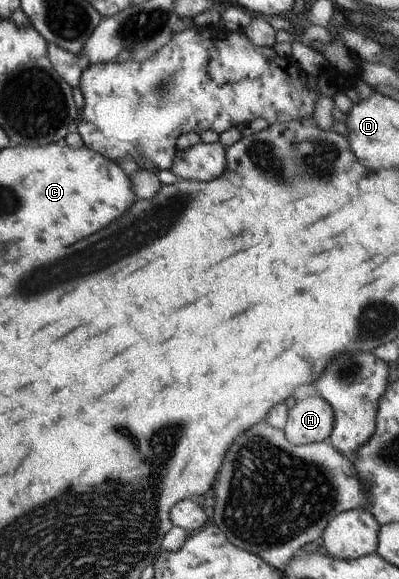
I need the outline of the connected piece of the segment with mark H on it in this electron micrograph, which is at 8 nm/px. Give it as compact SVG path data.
M317 395L296 400L287 410L284 431L285 439L295 445L322 442L333 427L331 406Z

